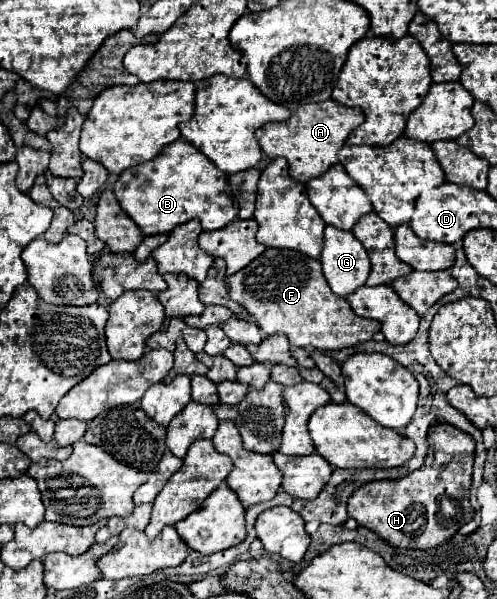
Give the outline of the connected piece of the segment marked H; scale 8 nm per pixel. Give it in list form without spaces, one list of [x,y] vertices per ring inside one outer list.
[[[447,423],[431,427],[429,453],[423,465],[401,479],[371,481],[359,487],[349,499],[349,517],[383,537],[393,547],[433,549],[443,545],[473,517],[473,507],[469,503],[473,451],[475,441],[471,435]]]

